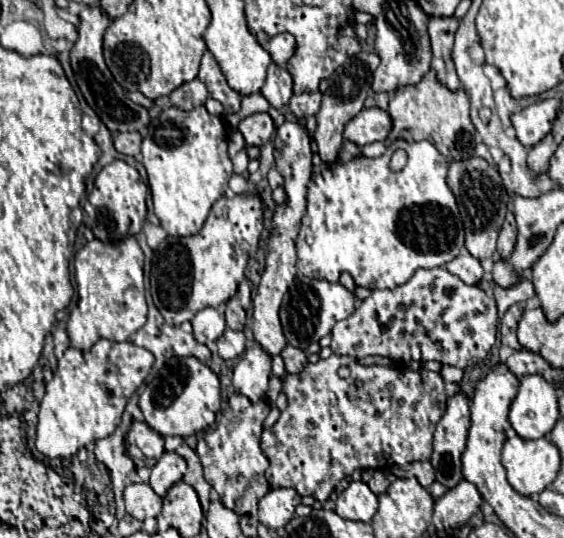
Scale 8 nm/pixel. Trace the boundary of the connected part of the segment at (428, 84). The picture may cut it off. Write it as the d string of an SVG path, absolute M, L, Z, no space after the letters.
M429 69L417 85L399 87L391 95L387 111L393 117L393 131L385 141L387 145L397 139L405 139L407 143L427 139L451 159L465 159L473 155L475 127L469 119L469 95L467 91L463 91L463 87L451 91L447 85L443 85L435 69Z

